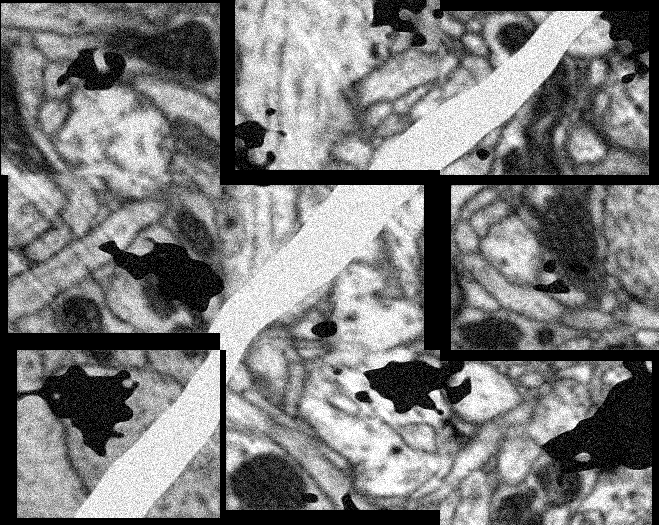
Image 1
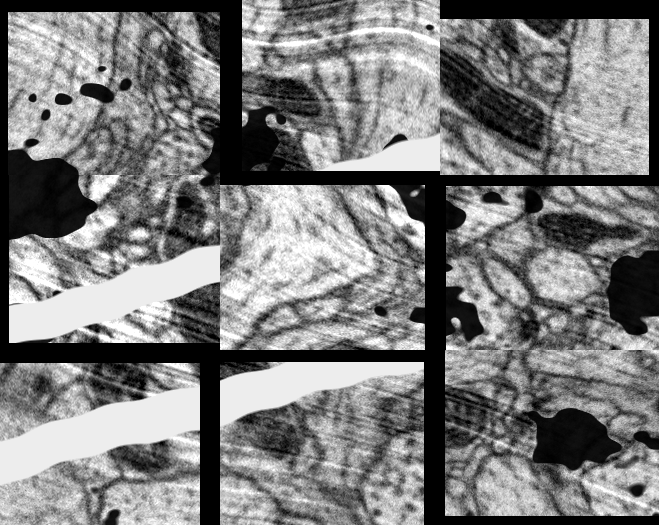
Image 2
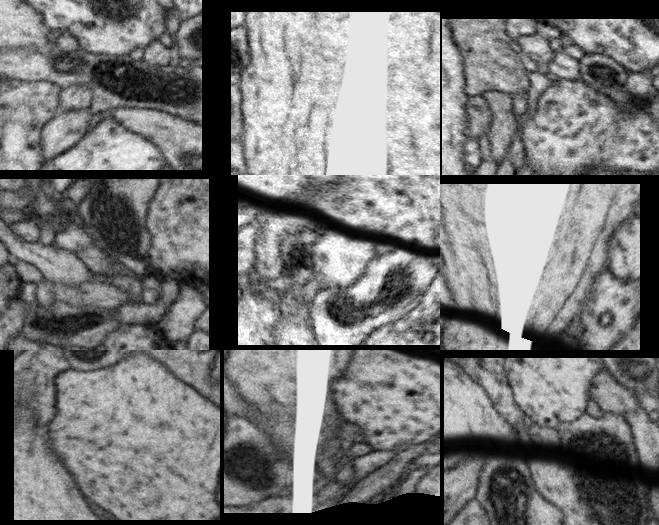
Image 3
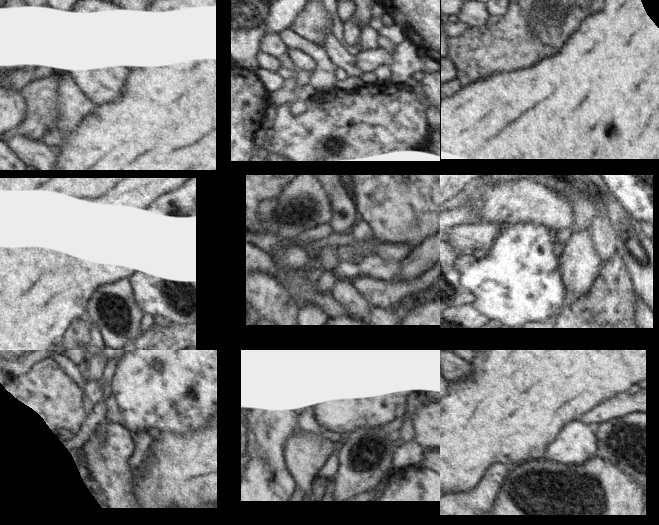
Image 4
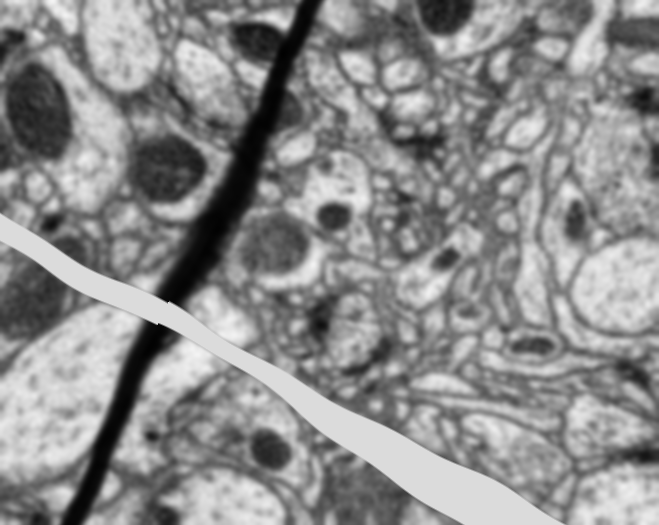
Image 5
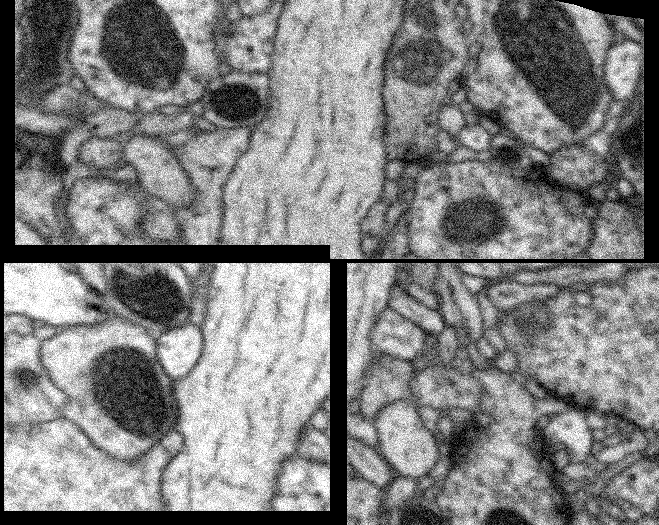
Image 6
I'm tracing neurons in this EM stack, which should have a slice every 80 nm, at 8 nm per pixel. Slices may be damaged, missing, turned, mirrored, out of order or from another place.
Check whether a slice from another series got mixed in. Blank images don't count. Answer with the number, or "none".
5

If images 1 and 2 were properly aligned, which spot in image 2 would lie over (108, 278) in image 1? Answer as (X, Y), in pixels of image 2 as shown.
(408, 339)

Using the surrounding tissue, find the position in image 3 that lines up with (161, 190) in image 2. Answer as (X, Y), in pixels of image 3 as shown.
(564, 167)

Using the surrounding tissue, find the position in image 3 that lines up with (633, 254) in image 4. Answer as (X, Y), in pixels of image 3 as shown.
(55, 70)

